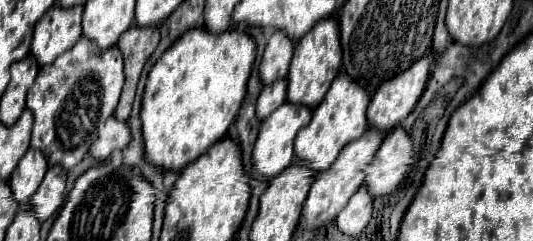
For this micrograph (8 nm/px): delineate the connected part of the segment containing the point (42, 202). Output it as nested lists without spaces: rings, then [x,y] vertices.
[[[49,168],[39,190],[31,196],[29,206],[33,208],[39,222],[53,216],[65,200],[65,180],[67,172],[63,168]]]

